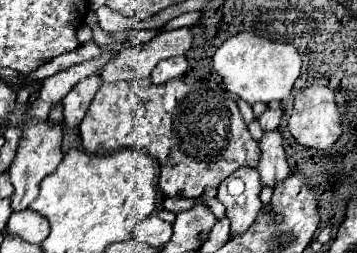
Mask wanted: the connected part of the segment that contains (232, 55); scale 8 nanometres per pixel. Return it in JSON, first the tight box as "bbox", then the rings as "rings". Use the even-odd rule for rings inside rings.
{"bbox":[213,32,301,104],"rings":[[[241,32],[225,40],[215,52],[213,64],[215,72],[223,78],[227,90],[249,104],[283,102],[285,98],[289,98],[301,70],[301,58],[291,44],[265,40],[251,32]]]}

